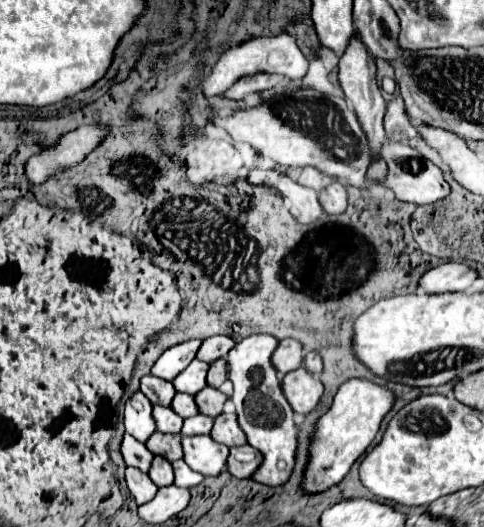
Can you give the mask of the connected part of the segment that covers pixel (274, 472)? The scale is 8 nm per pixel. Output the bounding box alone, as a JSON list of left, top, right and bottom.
[226,334,298,486]

